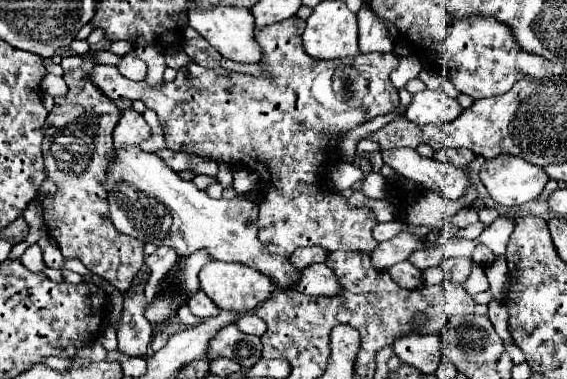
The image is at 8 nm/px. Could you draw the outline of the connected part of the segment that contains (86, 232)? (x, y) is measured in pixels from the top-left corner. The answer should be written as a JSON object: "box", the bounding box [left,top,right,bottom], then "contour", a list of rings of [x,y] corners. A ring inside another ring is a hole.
{"box":[42,52,144,294],"contour":[[[88,52],[86,56],[70,56],[70,76],[64,76],[70,90],[66,96],[60,96],[54,100],[54,108],[48,114],[44,128],[42,128],[44,130],[44,144],[42,144],[44,166],[48,172],[48,178],[54,180],[58,186],[58,192],[52,198],[46,198],[42,204],[44,206],[44,224],[46,224],[46,232],[58,244],[58,248],[66,260],[78,258],[92,274],[98,274],[100,278],[108,280],[116,290],[120,290],[124,294],[130,290],[134,276],[138,274],[138,270],[144,264],[144,252],[142,252],[144,246],[140,240],[120,234],[110,220],[104,182],[106,182],[106,168],[110,164],[108,154],[114,150],[112,148],[112,130],[114,130],[116,122],[120,120],[120,108],[110,98],[102,96],[102,92],[98,92],[98,88],[94,88],[92,80],[88,78],[90,68],[94,68],[90,54],[94,54],[94,52]]]}

